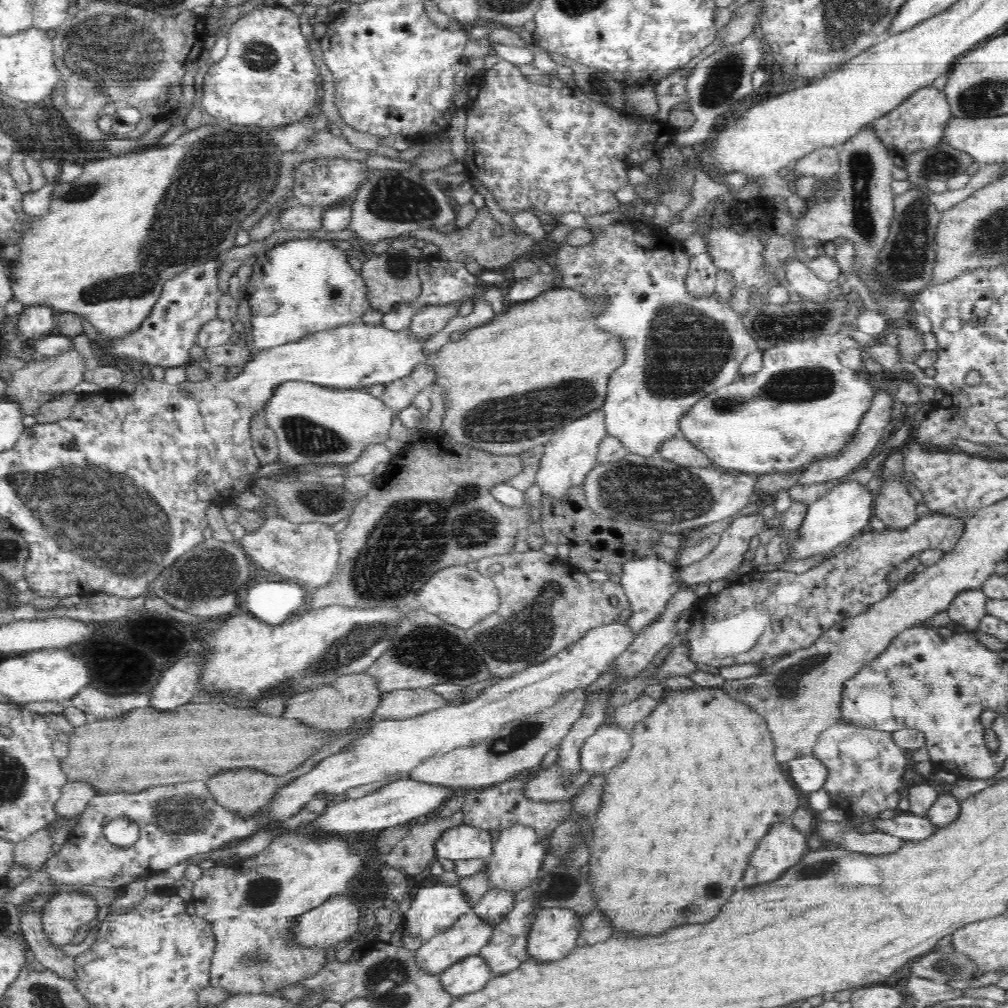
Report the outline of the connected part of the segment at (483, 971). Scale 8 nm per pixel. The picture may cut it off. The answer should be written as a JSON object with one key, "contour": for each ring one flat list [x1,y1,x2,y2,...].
{"contour":[[480,955,456,961,450,968,440,973,440,983,444,991,448,991,453,997,479,991,490,979,492,969]]}

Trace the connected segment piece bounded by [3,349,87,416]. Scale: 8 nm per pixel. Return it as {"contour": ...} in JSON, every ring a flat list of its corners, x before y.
{"contour":[[76,349,67,350,53,357,37,359,26,363,20,370,12,372,12,379,8,383,8,389,3,399,20,403,22,413,25,416,32,416,40,406,50,402,54,397,74,391,74,388,84,381,86,370,86,360]]}

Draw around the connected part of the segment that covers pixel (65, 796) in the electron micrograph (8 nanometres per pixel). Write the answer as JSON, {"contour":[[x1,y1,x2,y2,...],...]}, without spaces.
{"contour":[[68,781,68,784,62,787,60,798,56,800,56,813,66,818,81,814,97,793,96,789,86,782]]}

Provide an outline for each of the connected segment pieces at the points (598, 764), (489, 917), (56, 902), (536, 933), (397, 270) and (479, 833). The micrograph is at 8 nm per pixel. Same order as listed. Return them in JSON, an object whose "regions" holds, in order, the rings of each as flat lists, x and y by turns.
{"regions":[[[604,724,580,748,580,763,591,775,605,775,628,758,633,747,631,736,620,725]],[[497,890,486,892,486,895,473,906,473,912,484,919,489,926,498,926,502,919,515,906,515,894,510,890]],[[64,892,52,896,40,913,44,933,52,944,61,947,71,942,82,925,93,924,100,908,92,897]],[[546,909,533,920,527,941,528,958,540,963,563,959,577,947,583,917,566,909]],[[390,248,384,253,368,257,363,262,360,273,367,288,367,299,371,308,384,314,394,309,397,304,414,301,421,293,422,286,417,266,418,260,408,255,405,248]],[[468,825,446,829,436,841,436,857,451,861,485,859,493,851,495,834]]]}

